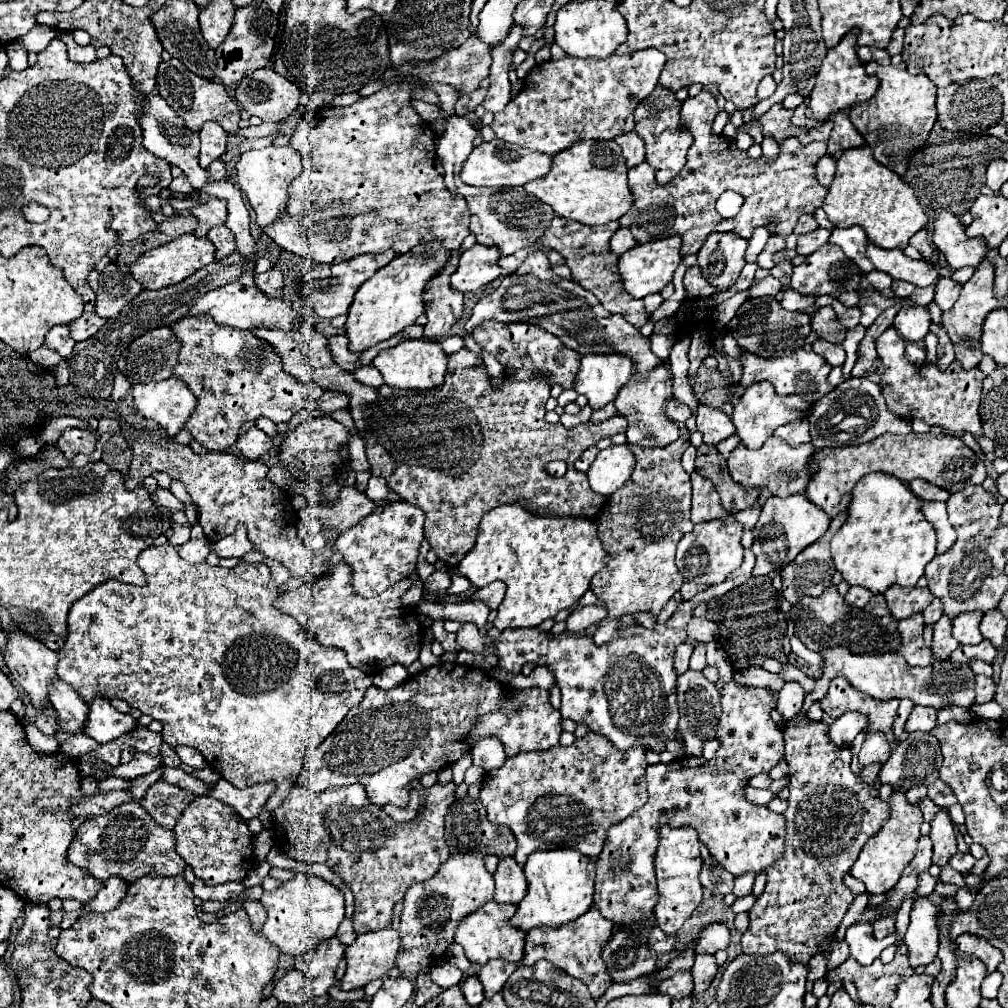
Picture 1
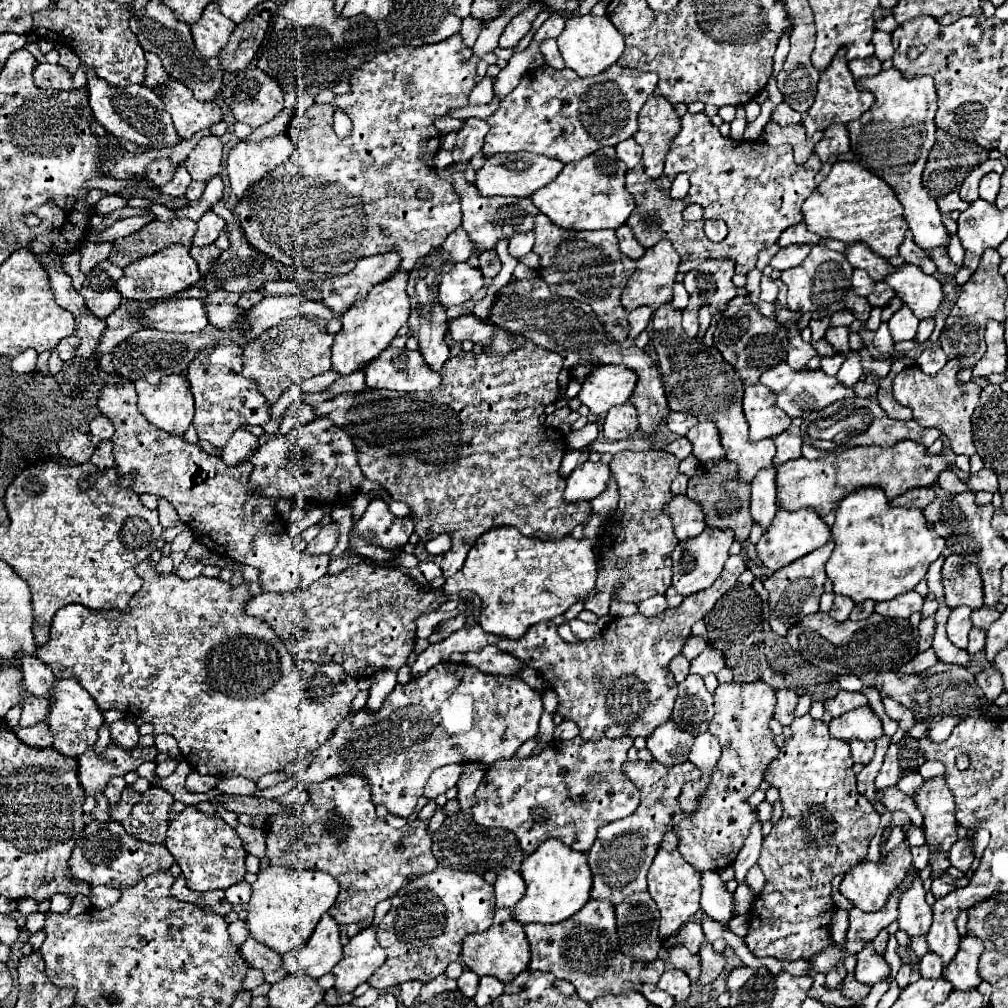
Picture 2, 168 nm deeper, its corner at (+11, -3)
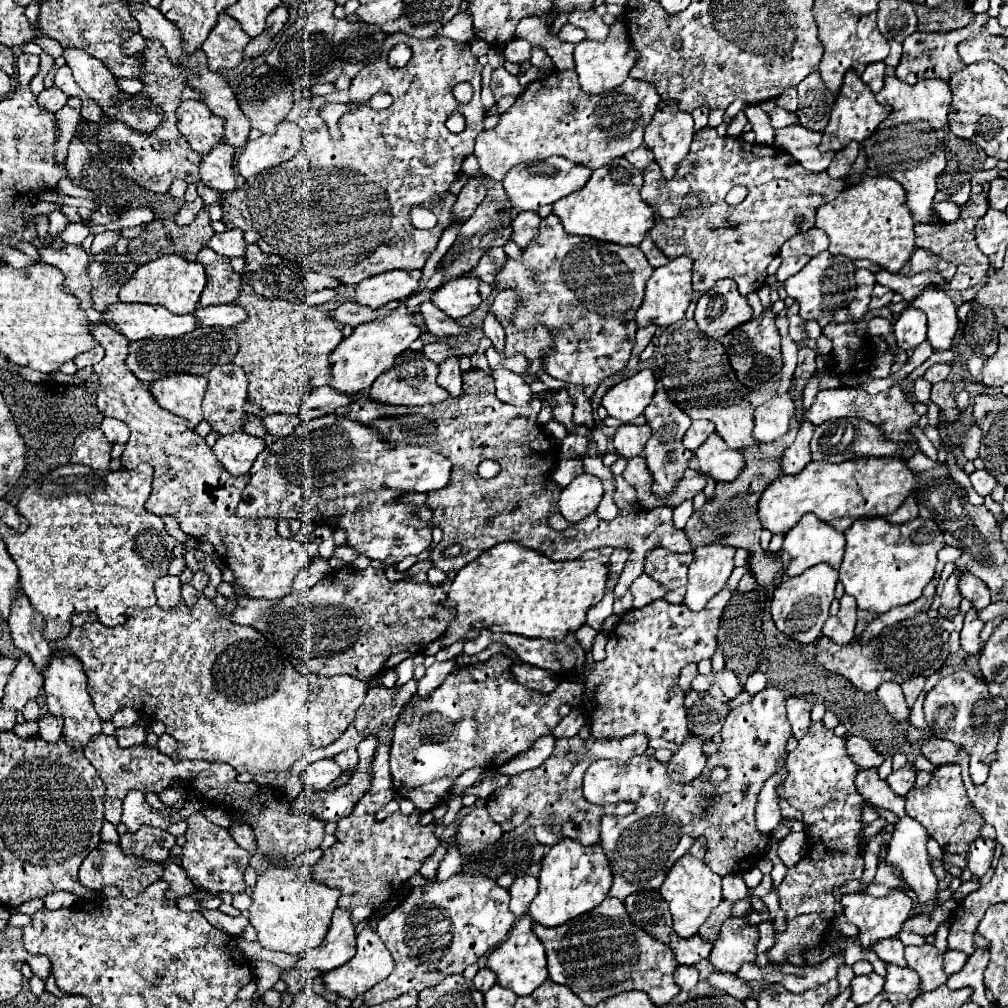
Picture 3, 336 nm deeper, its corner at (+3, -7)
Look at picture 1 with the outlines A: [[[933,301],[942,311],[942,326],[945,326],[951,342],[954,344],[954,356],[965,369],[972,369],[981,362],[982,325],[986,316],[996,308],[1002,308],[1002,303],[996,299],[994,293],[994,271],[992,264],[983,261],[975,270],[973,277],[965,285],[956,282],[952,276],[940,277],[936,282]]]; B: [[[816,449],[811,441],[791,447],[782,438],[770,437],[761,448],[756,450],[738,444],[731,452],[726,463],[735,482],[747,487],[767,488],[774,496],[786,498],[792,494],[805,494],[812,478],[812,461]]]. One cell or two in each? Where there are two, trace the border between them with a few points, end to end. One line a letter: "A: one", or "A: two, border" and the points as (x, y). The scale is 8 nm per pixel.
A: two, border (964, 285), (954, 303), (948, 309), (942, 311)
B: one

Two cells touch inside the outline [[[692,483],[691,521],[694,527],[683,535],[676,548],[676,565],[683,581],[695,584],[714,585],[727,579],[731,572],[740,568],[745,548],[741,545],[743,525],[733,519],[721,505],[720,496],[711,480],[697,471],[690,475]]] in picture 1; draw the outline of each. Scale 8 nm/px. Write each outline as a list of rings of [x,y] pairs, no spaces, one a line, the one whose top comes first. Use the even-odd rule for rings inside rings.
[[[697,471],[691,473],[690,479],[692,483],[690,517],[694,524],[730,516],[728,510],[721,505],[719,493],[715,491],[711,480],[701,476]]]
[[[733,515],[694,524],[676,548],[676,565],[683,581],[714,585],[727,579],[742,564],[745,551],[741,545],[743,531],[743,525],[735,521]]]

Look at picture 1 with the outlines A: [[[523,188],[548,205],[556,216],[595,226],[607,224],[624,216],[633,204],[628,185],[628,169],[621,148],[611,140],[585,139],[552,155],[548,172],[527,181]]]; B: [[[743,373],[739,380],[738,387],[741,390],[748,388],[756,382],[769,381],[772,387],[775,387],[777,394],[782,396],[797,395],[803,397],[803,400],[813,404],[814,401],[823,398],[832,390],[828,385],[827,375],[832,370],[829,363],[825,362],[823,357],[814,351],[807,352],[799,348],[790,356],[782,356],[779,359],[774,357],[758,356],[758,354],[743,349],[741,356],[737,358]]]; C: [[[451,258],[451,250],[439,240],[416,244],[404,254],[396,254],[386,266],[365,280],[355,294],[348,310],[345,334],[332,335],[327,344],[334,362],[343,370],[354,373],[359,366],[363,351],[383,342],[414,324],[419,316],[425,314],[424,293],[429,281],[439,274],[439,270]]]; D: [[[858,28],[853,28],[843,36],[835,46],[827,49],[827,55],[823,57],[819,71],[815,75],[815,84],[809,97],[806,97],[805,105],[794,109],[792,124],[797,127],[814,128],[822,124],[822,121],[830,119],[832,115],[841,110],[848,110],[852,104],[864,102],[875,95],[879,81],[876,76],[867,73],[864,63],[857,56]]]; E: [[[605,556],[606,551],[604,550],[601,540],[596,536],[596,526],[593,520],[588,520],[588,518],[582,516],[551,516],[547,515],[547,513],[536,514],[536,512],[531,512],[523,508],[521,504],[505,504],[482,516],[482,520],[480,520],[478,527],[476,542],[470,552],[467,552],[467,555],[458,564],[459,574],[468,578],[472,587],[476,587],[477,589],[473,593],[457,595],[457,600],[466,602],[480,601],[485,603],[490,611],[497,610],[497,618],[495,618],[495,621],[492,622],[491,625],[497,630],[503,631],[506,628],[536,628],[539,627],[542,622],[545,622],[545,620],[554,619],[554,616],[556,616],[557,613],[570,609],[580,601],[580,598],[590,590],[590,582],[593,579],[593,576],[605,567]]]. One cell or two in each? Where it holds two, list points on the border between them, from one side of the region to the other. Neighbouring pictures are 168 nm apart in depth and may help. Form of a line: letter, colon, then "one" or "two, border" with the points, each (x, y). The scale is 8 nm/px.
A: one
B: one
C: two, border (345, 334), (348, 346), (353, 351), (361, 353)
D: two, border (805, 105), (805, 114), (808, 117), (821, 121)
E: two, border (476, 587), (486, 585), (495, 579), (500, 579), (504, 583), (505, 593), (497, 609)

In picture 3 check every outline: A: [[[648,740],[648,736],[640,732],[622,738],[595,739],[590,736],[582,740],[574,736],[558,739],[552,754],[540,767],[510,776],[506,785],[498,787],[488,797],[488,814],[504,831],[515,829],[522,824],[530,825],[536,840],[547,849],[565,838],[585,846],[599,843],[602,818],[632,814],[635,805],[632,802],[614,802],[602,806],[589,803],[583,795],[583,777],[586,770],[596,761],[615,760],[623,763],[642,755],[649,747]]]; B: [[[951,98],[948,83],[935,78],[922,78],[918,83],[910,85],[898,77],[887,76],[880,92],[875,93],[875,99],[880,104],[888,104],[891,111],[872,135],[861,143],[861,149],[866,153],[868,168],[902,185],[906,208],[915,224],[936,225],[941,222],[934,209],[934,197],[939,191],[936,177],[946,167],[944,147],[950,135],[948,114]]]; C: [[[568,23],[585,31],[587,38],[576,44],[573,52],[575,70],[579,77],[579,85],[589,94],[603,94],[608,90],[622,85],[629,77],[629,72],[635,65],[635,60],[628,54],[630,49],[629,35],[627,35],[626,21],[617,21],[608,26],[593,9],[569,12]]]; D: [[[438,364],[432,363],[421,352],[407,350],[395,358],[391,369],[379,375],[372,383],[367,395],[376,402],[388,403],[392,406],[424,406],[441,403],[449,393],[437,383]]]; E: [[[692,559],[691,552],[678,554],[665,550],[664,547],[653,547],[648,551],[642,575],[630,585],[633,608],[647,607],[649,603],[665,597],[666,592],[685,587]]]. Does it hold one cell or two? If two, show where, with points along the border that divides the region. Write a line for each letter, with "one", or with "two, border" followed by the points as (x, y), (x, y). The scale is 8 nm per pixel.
A: one
B: one
C: two, border (609, 26), (604, 40), (597, 41), (587, 38)
D: one
E: two, border (643, 572), (656, 580), (667, 591)

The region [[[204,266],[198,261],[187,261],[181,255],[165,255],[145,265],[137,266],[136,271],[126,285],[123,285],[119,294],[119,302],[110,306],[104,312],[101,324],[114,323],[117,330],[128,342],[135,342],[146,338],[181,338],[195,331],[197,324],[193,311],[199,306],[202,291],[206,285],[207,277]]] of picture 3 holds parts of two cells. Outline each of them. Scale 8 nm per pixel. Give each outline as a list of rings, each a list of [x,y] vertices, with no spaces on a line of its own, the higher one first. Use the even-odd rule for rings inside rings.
[[[165,255],[145,265],[137,266],[136,271],[119,294],[119,302],[158,304],[176,315],[193,313],[199,306],[207,277],[204,266],[198,261],[187,261],[181,255]]]
[[[123,302],[108,307],[100,323],[114,323],[128,342],[155,337],[181,338],[199,326],[194,313],[176,315],[158,304]]]

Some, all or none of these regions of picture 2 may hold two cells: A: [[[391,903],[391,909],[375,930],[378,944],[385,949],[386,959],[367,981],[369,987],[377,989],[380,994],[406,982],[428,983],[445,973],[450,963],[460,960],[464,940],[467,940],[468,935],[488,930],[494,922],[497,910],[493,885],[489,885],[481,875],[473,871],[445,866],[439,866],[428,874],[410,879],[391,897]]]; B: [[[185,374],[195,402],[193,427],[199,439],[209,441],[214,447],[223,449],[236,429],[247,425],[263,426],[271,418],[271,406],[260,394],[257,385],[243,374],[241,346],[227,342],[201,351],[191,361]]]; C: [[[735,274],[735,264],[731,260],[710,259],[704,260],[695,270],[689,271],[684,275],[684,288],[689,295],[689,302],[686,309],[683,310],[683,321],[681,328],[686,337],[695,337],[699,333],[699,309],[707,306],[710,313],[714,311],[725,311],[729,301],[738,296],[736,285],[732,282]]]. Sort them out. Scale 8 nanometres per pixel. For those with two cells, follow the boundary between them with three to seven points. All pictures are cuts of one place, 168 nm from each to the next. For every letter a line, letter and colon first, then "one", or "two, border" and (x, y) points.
A: one
B: one
C: one

